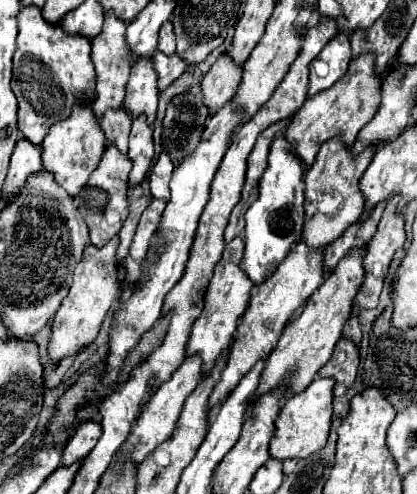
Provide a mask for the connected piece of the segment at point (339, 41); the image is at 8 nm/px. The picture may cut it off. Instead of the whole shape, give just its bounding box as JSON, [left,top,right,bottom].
[308,33,350,95]

